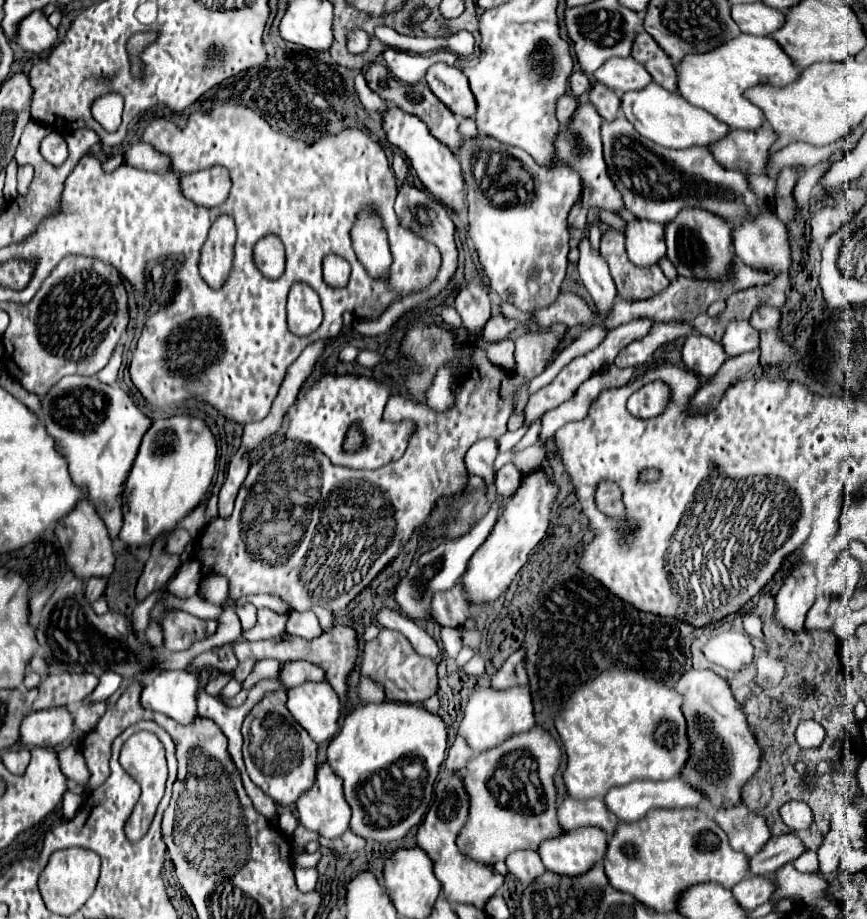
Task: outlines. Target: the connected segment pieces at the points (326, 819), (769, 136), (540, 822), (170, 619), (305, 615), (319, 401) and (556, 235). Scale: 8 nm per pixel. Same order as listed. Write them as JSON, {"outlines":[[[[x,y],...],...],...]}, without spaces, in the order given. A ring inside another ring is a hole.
{"outlines":[[[[328,762],[318,766],[316,778],[314,778],[314,788],[308,788],[306,792],[302,792],[302,796],[296,800],[294,806],[296,806],[302,826],[318,832],[324,838],[338,838],[342,832],[346,832],[350,828],[348,826],[350,806],[346,804],[346,800],[342,796],[342,778],[338,774],[334,774],[334,770],[328,766]]],[[[762,126],[754,132],[730,130],[726,140],[712,144],[708,150],[724,168],[738,170],[742,174],[764,174],[774,136],[776,134],[770,130],[770,126]]],[[[542,728],[516,734],[498,748],[474,756],[462,778],[470,800],[470,816],[456,840],[460,852],[476,862],[494,864],[506,860],[514,850],[536,850],[544,838],[558,836],[562,828],[556,820],[554,774],[560,760],[560,746]]],[[[172,610],[164,616],[162,628],[166,634],[166,646],[174,652],[190,648],[194,642],[212,636],[218,630],[216,620],[202,620],[192,614]]],[[[308,610],[308,612],[290,612],[288,622],[286,622],[286,632],[312,640],[322,634],[322,628],[320,628],[314,612]]],[[[324,376],[318,384],[300,392],[294,406],[290,406],[290,430],[288,438],[300,440],[304,444],[312,444],[320,448],[334,464],[346,468],[364,468],[376,470],[392,460],[400,460],[406,452],[410,436],[414,434],[412,420],[402,422],[384,422],[382,414],[390,397],[390,389],[373,378],[358,378],[358,376]],[[358,424],[362,432],[366,432],[366,448],[358,448],[358,452],[342,452],[342,440],[346,440],[346,428]]],[[[466,138],[462,142],[462,148],[454,152],[458,162],[462,164],[462,176],[466,182],[466,234],[490,278],[490,288],[512,302],[516,308],[532,312],[552,304],[564,280],[568,266],[566,216],[580,196],[580,176],[568,166],[546,170],[538,166],[524,150],[510,148],[508,152],[506,144],[490,138],[484,140],[488,140],[484,142],[486,150],[498,148],[498,152],[508,154],[522,164],[522,168],[534,180],[534,192],[530,200],[516,204],[494,204],[492,200],[488,200],[486,192],[480,190],[472,172],[476,162],[476,138]]]]}

